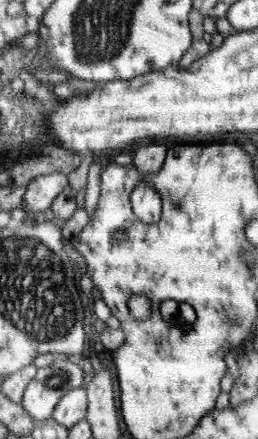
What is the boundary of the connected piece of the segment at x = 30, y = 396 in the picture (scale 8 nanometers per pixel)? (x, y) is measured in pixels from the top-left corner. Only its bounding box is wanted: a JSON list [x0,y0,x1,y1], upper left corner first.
[23,357,84,423]

